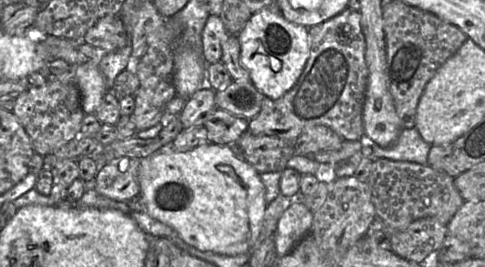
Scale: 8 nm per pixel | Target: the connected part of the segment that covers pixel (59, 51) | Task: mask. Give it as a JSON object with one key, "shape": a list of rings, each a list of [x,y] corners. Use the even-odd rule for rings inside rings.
{"shape":[[[29,28],[25,35],[35,43],[42,44],[46,52],[54,59],[62,59],[70,66],[82,64],[90,59],[79,51],[83,39],[66,39],[47,35],[37,28]]]}

